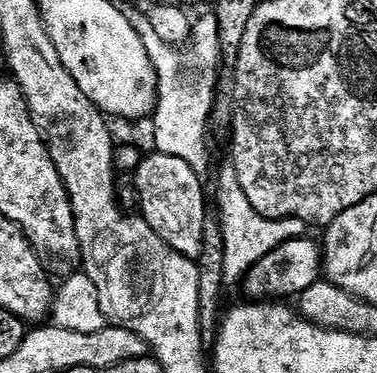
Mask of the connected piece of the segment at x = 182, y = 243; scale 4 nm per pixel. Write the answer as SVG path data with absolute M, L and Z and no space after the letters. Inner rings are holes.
M156 151L142 156L135 180L139 187L140 216L153 228L159 239L166 241L179 255L196 259L203 247L203 223L205 212L205 189L201 186L198 170L192 169L175 155Z

